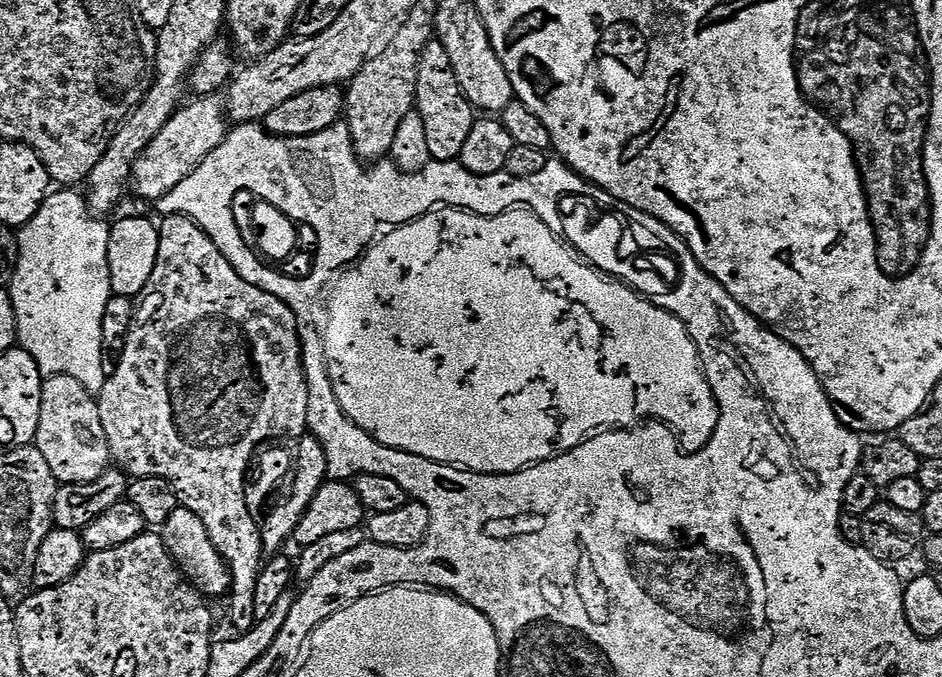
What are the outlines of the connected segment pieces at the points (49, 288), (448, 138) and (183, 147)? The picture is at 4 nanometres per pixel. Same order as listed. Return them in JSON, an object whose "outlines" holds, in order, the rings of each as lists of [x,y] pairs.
{"outlines":[[[[76,190],[53,191],[40,205],[38,214],[19,229],[20,257],[16,273],[10,285],[14,314],[18,314],[19,347],[24,348],[38,362],[45,377],[69,376],[78,378],[82,386],[93,394],[102,390],[106,379],[104,359],[106,353],[102,342],[102,314],[114,293],[107,274],[92,276],[92,219],[94,213],[87,199]]],[[[435,38],[420,55],[414,110],[426,126],[426,142],[430,145],[433,160],[459,161],[462,146],[466,143],[470,130],[476,125],[478,116],[472,103],[462,94],[462,86],[458,86],[450,54],[446,54],[446,46],[442,46],[442,42]]],[[[213,94],[190,100],[177,108],[170,122],[158,130],[158,138],[146,146],[132,168],[131,187],[136,187],[137,194],[144,200],[163,201],[164,196],[182,182],[182,178],[190,178],[197,166],[224,141],[220,136],[220,122],[226,118],[226,112],[221,97]]]]}

